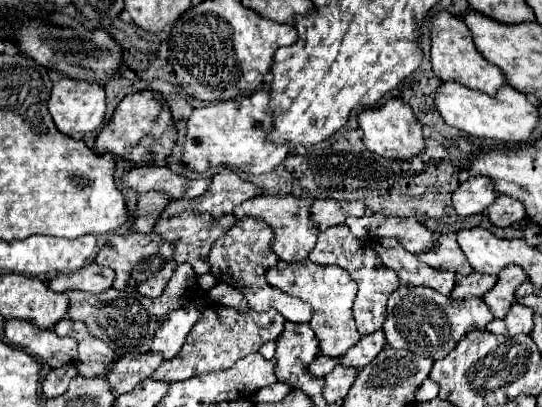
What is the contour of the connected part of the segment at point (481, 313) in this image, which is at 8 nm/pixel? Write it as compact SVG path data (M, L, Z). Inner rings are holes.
M401 286L389 296L387 318L383 322L383 332L387 344L393 348L407 348L423 358L439 360L447 356L463 336L471 330L485 330L485 326L493 320L485 300L481 298L465 298L455 300L451 296L439 294L431 288L423 286Z

